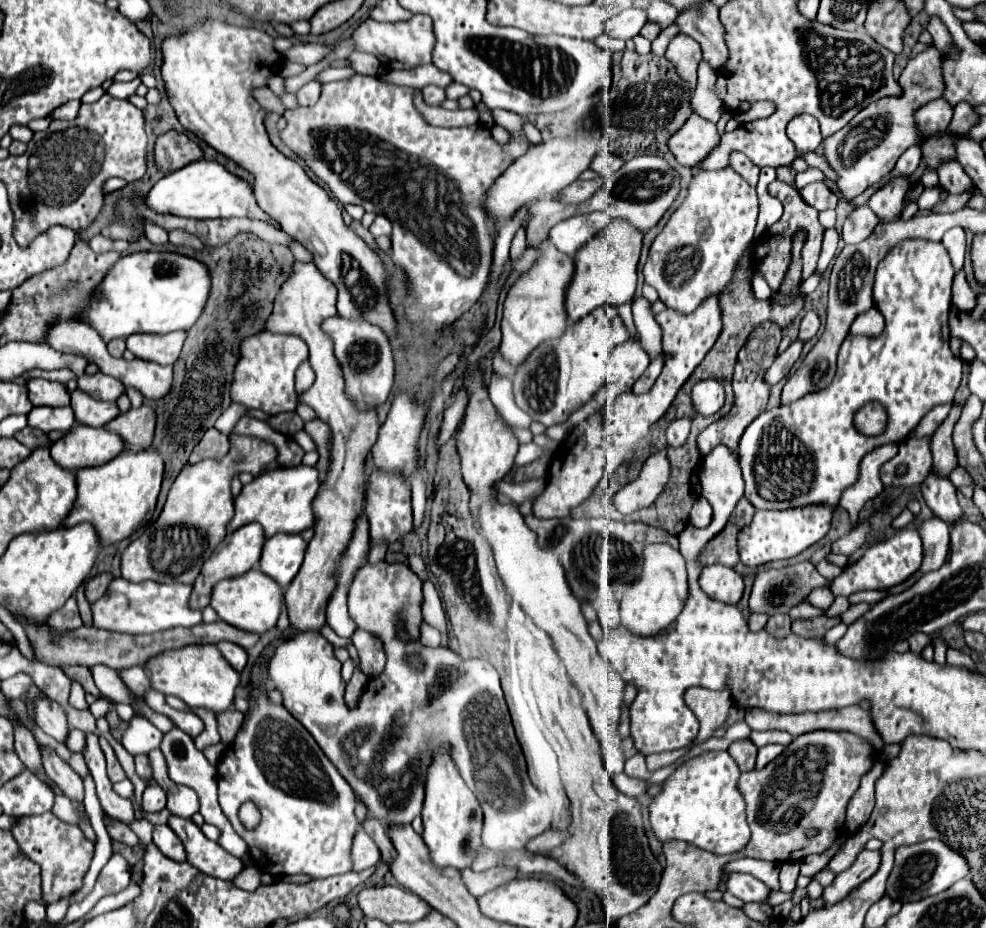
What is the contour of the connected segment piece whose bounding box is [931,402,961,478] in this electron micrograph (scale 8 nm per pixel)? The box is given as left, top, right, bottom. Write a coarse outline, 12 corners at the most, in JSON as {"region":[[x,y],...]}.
{"region":[[955,402],[941,428],[933,434],[931,470],[949,478],[957,466],[951,442],[961,406]]}

